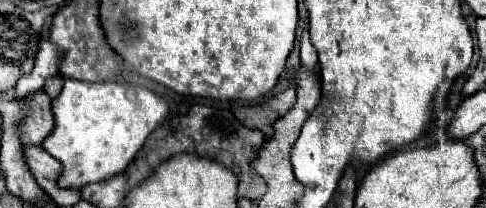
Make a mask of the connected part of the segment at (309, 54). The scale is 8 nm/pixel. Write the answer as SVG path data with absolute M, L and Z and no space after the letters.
M304 26L302 28L302 38L300 38L300 60L302 64L310 70L314 70L318 66L318 54L316 54L316 48L312 46L310 38L308 38L308 28Z

